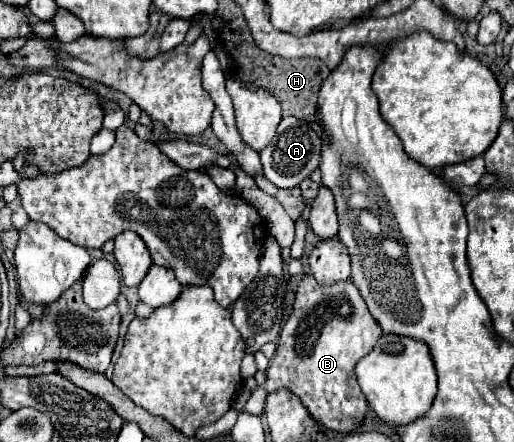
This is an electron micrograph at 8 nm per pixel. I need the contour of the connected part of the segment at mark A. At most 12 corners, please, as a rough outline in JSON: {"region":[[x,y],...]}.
{"region":[[284,117],[260,159],[268,181],[298,187],[320,167],[322,141]]}

